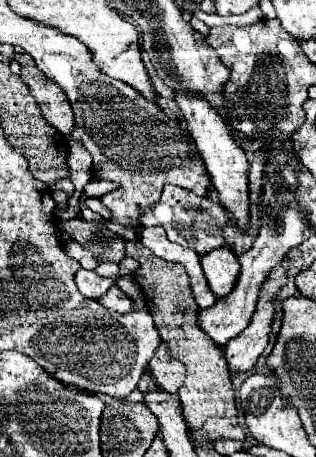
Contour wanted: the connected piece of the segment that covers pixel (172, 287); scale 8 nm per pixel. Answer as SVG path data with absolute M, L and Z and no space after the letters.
M125 240L125 254L137 258L139 262L139 268L133 272L133 280L139 284L145 296L145 302L153 314L155 328L159 330L163 344L175 360L185 364L187 376L177 396L181 400L183 416L189 428L193 430L197 440L245 440L245 432L237 424L237 408L233 398L235 394L231 388L227 360L223 356L223 350L197 324L199 306L193 298L185 268L179 262L167 262L163 258L157 258L139 240Z

